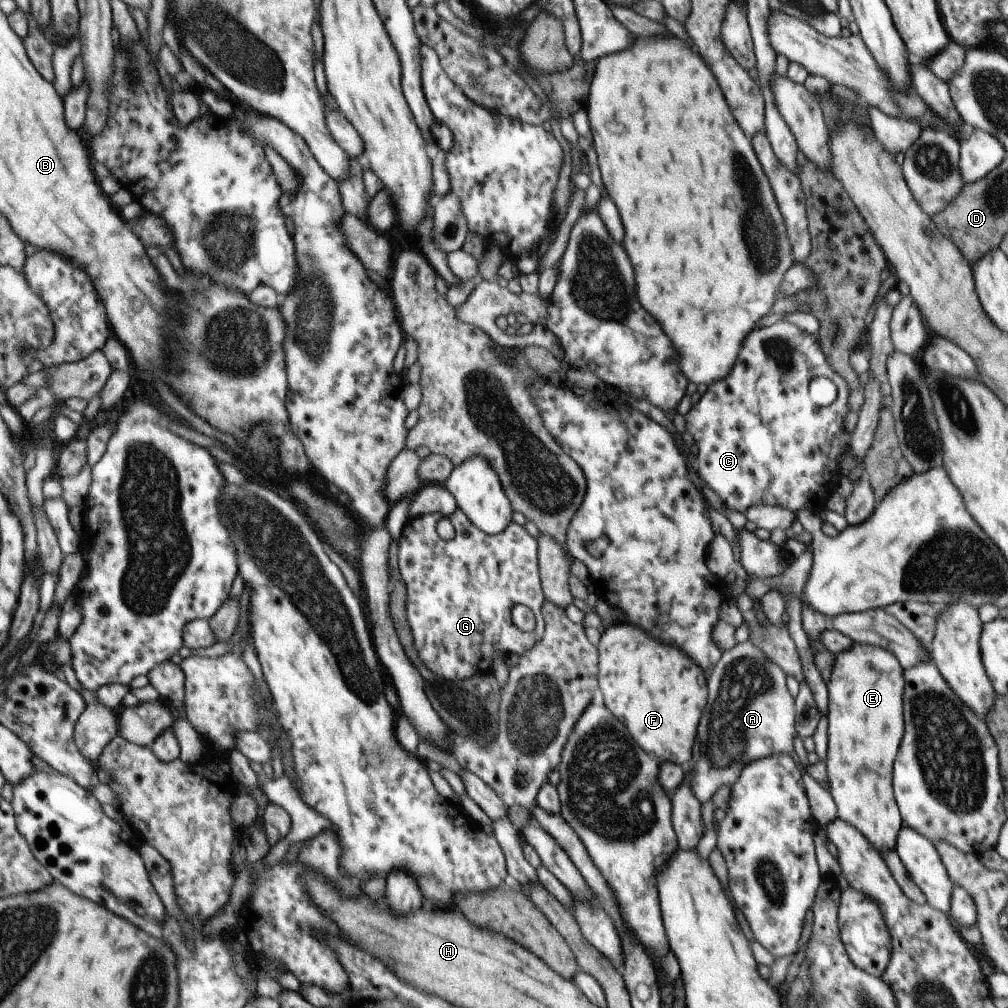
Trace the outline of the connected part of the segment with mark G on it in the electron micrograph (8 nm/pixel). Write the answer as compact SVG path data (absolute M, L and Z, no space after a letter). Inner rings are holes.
M460 507L448 517L455 528L455 536L451 540L444 540L436 531L436 524L443 517L443 514L431 513L412 518L404 526L398 542L398 564L407 588L405 609L414 634L414 644L422 662L446 680L493 674L492 662L496 656L522 656L544 636L545 620L541 608L546 598L539 575L537 540L524 529L524 525L514 521L502 532L489 535L470 522ZM516 604L525 604L535 614L536 627L533 632L522 632L512 623L512 607Z

